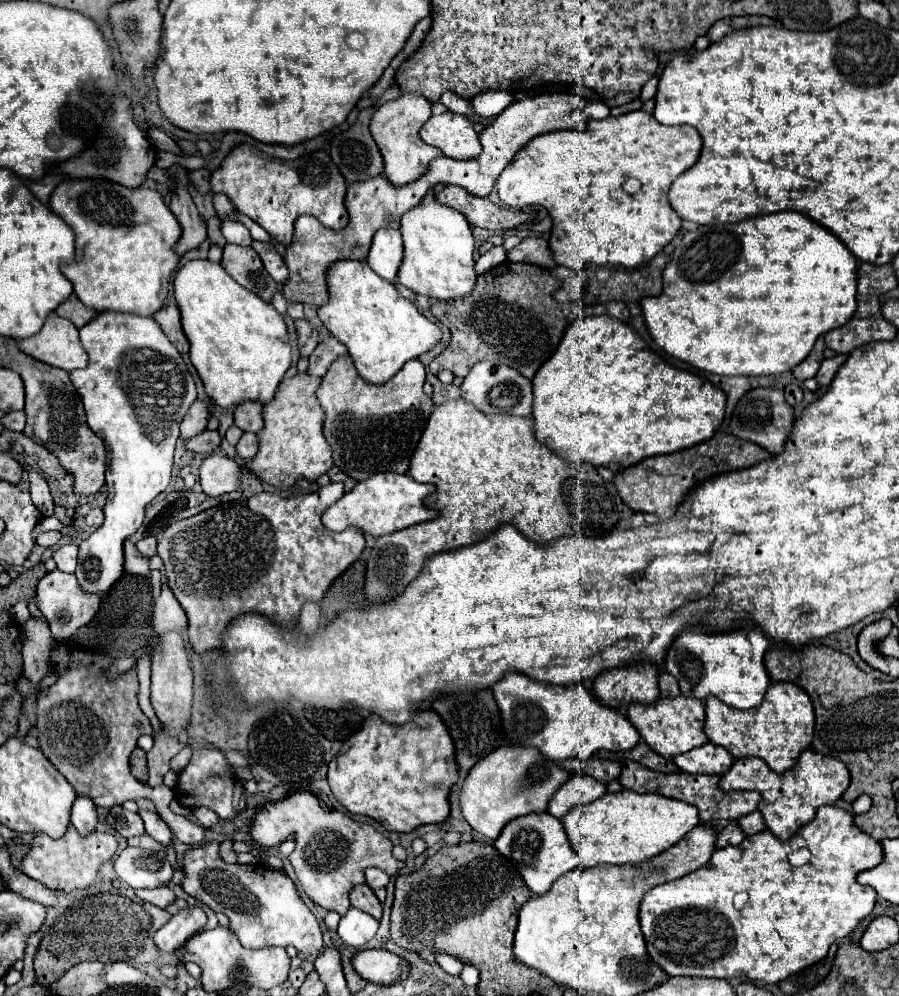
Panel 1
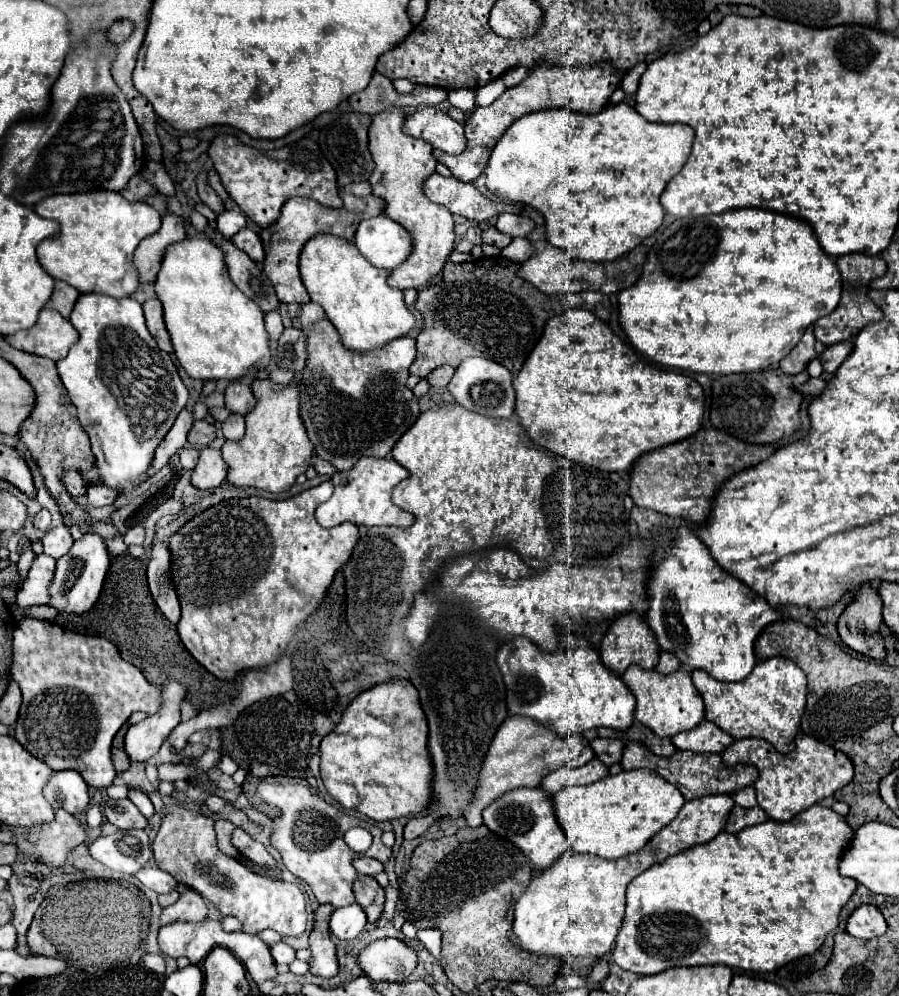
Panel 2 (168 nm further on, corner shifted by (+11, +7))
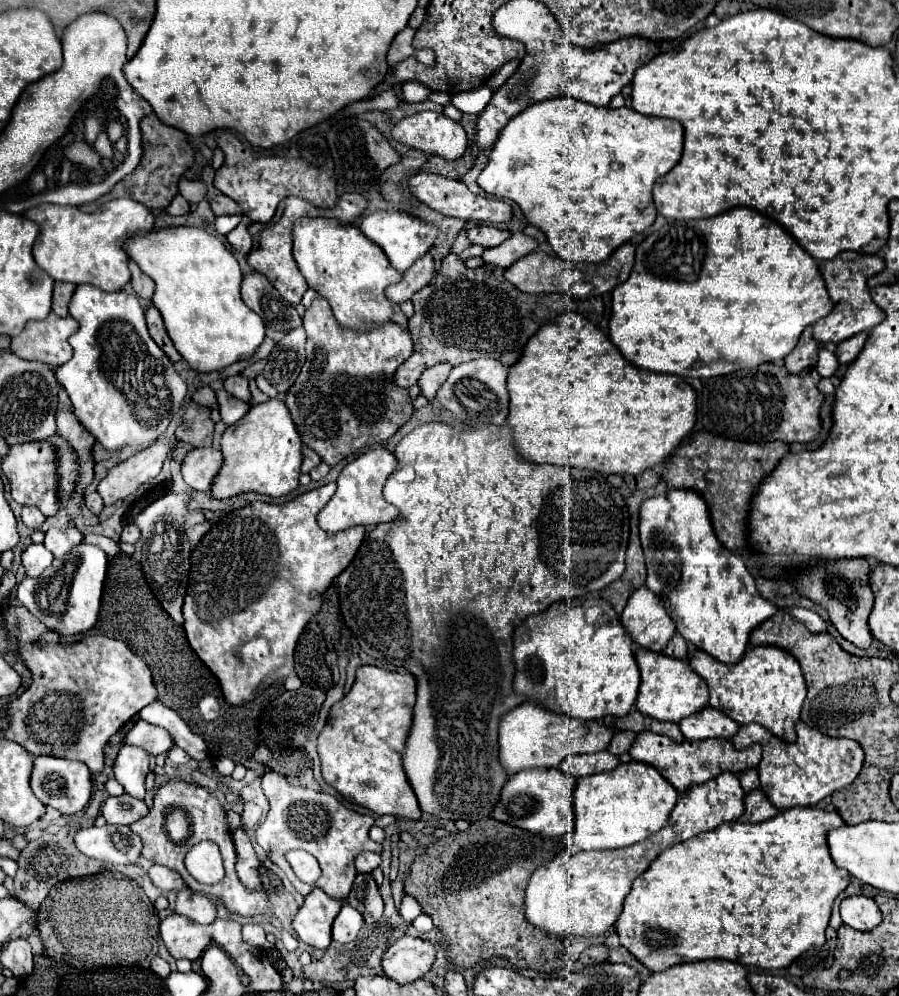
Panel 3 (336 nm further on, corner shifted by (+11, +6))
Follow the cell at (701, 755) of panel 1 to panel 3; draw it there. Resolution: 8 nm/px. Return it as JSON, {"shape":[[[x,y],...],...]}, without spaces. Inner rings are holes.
{"shape":[[[705,706],[701,712],[691,714],[679,722],[679,728],[687,740],[703,740],[703,738],[733,738],[739,730],[739,724],[731,720],[725,712]]]}

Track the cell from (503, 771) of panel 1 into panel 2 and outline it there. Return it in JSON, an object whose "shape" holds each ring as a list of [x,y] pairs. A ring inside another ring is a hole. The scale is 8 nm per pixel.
{"shape":[[[507,717],[489,745],[489,751],[483,759],[483,765],[477,777],[473,801],[463,811],[463,817],[469,827],[479,827],[483,823],[481,811],[493,801],[497,801],[499,797],[503,797],[505,793],[519,787],[535,789],[541,785],[543,777],[547,777],[551,771],[557,771],[563,765],[571,768],[583,767],[593,757],[595,755],[589,749],[585,737],[569,737],[561,741],[561,737],[553,737],[549,729],[541,729],[541,725],[537,725],[535,721],[521,719],[521,717]]]}

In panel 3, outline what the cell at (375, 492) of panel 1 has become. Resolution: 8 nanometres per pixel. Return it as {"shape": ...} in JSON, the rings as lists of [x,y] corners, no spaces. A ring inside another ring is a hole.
{"shape":[[[383,446],[367,450],[365,454],[361,454],[353,462],[349,462],[341,470],[341,474],[337,478],[337,492],[335,492],[335,496],[319,512],[319,518],[317,518],[319,526],[325,532],[341,532],[341,530],[351,528],[355,524],[377,526],[381,522],[391,522],[393,518],[397,518],[399,510],[393,504],[385,502],[385,498],[381,494],[383,492],[383,484],[389,478],[389,474],[393,474],[395,466],[397,466],[395,456]]]}

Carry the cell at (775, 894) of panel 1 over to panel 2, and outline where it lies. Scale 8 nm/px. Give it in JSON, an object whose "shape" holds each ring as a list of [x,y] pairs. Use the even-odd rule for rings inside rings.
{"shape":[[[813,805],[789,823],[765,821],[741,833],[719,833],[709,843],[677,853],[637,875],[627,887],[625,919],[609,961],[637,975],[657,975],[671,967],[729,965],[767,973],[817,951],[827,933],[839,925],[839,911],[857,889],[857,881],[839,875],[839,863],[853,829],[829,807]]]}

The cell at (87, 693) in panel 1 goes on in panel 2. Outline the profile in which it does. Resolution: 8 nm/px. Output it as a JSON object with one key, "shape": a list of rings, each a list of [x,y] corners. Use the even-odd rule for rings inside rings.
{"shape":[[[25,617],[13,631],[11,679],[19,683],[23,693],[15,739],[53,771],[77,771],[85,783],[95,789],[107,789],[117,777],[111,761],[111,741],[121,725],[131,713],[143,709],[151,709],[151,713],[155,713],[159,705],[157,687],[153,687],[135,665],[123,661],[117,647],[107,639],[79,635],[41,619]]]}

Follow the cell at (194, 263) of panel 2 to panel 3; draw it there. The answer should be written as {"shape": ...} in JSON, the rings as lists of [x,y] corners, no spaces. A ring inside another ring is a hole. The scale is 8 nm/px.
{"shape":[[[171,226],[171,228],[159,228],[151,230],[147,234],[135,234],[125,240],[123,250],[131,260],[139,264],[139,268],[153,278],[155,282],[155,294],[153,304],[161,312],[165,320],[165,328],[169,338],[173,340],[177,352],[183,356],[183,360],[199,372],[213,372],[223,370],[225,366],[249,358],[255,348],[265,338],[265,326],[257,314],[253,314],[241,300],[241,280],[243,274],[239,270],[239,264],[235,256],[225,248],[225,244],[209,234],[205,228],[193,228],[193,226]]]}

